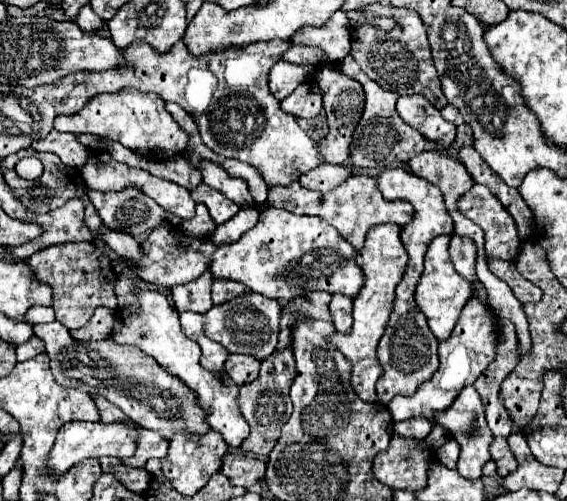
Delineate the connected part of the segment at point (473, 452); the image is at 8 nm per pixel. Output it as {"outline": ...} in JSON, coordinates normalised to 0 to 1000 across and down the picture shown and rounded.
{"outline":[[[824,770],[813,778],[813,786],[806,790],[806,798],[771,834],[771,846],[778,846],[781,854],[788,854],[792,862],[799,862],[799,874],[810,882],[813,890],[813,914],[806,926],[806,942],[820,954],[848,954],[848,934],[859,918],[866,918],[866,882],[869,882],[869,866],[855,842],[855,818],[852,818],[852,802],[845,782],[834,770]]]}

